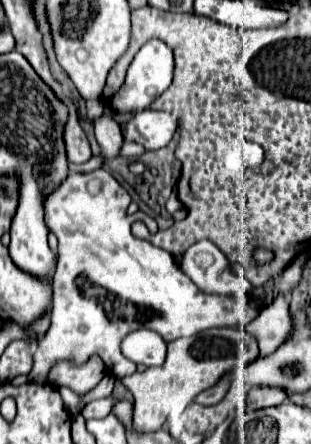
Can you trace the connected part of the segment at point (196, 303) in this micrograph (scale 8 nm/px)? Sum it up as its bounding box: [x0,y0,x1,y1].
[28,168,260,396]

